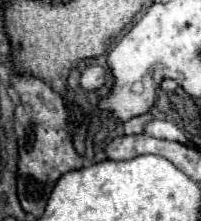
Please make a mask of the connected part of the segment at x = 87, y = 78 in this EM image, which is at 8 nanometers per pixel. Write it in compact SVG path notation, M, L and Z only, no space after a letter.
M98 64L86 66L86 68L82 70L82 74L80 74L80 86L82 86L82 90L86 90L86 92L94 92L94 90L102 88L104 82L106 82L106 72L104 72L104 68L98 66Z

